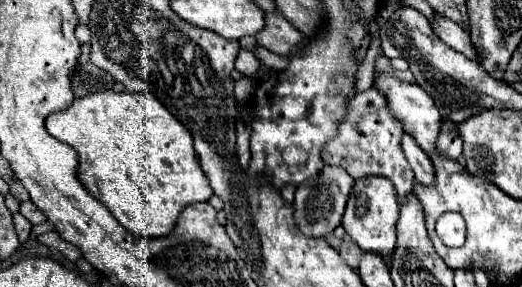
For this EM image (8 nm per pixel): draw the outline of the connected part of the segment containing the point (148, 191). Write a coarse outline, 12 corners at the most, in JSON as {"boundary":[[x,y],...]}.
{"boundary":[[149,93],[51,113],[79,179],[131,233],[209,201],[189,129]]}

